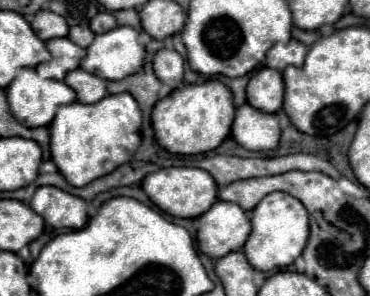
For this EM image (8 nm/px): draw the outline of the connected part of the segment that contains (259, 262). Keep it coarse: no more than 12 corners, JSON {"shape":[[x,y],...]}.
{"shape":[[286,193],[252,209],[244,255],[286,267],[308,241],[308,211]]}

